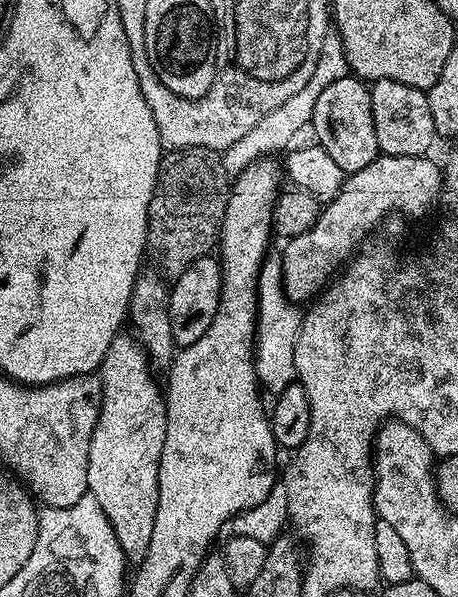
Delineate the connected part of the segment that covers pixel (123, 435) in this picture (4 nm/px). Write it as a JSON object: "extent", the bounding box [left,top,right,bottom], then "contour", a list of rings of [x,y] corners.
{"extent":[86,332,166,563],"contour":[[[119,332],[118,336],[112,339],[100,366],[101,373],[100,404],[96,409],[96,420],[86,460],[86,488],[89,496],[94,497],[96,503],[100,503],[120,543],[123,557],[127,562],[141,563],[148,555],[148,547],[152,543],[152,527],[156,523],[158,464],[164,451],[166,434],[166,399],[160,385],[158,389],[150,358],[129,332]]]}

